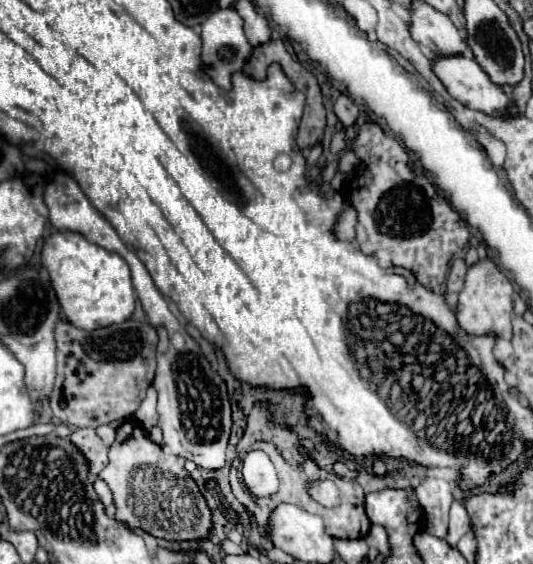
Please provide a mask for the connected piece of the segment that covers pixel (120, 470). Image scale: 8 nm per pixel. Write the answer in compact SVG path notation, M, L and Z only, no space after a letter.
M126 421L116 429L116 443L110 447L108 457L110 457L110 463L98 473L98 477L106 481L114 493L114 505L118 507L116 519L120 519L130 529L144 529L150 535L162 537L162 539L184 541L184 539L208 537L212 515L196 483L184 471L184 459L176 459L174 455L164 455L160 445L150 441L146 431L136 421Z

